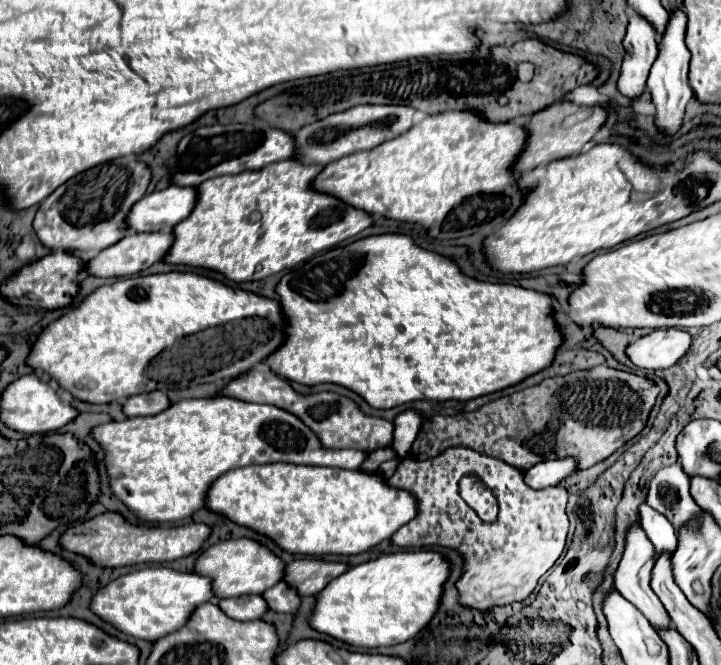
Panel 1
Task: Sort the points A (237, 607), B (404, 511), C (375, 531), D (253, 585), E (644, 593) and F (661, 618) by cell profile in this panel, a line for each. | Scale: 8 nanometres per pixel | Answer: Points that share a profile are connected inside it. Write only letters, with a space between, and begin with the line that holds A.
A
B C
D
E F

